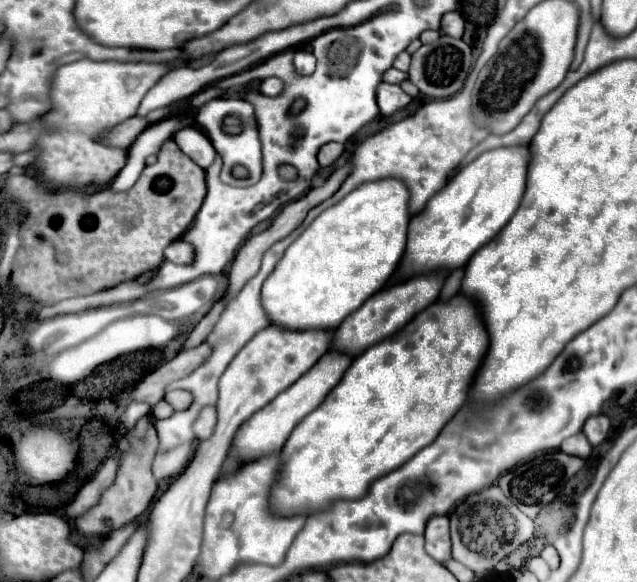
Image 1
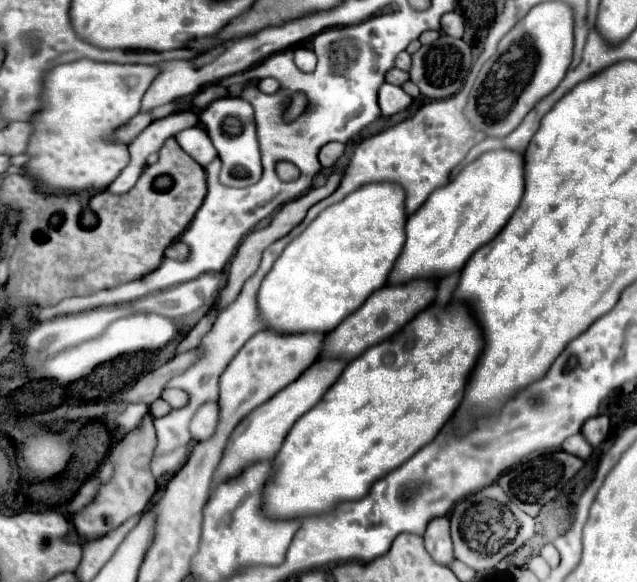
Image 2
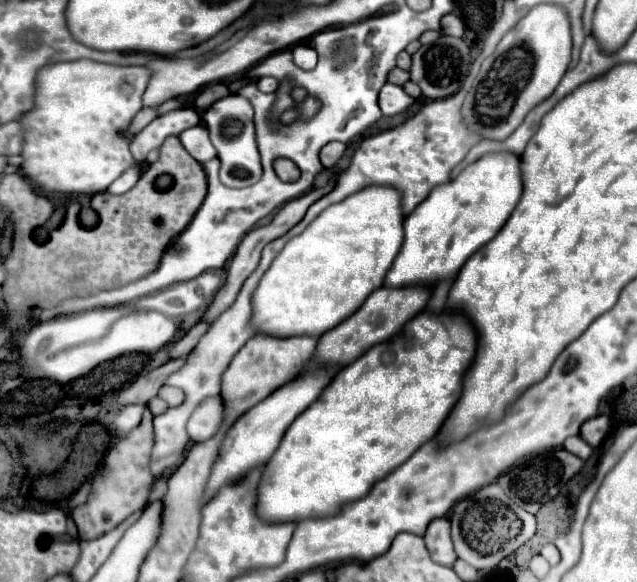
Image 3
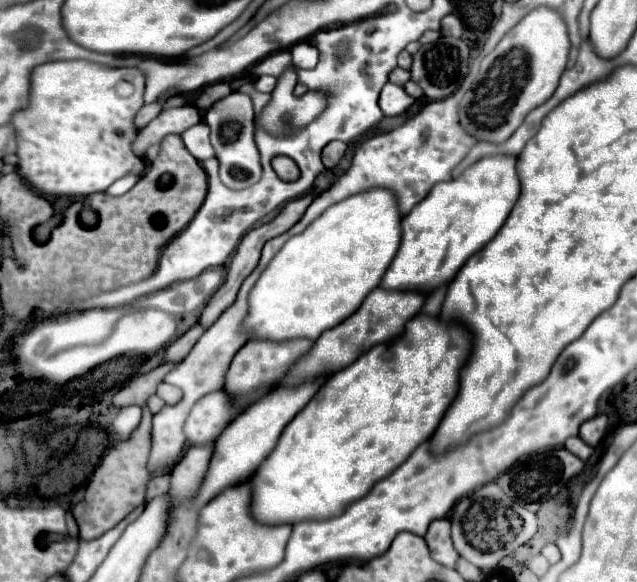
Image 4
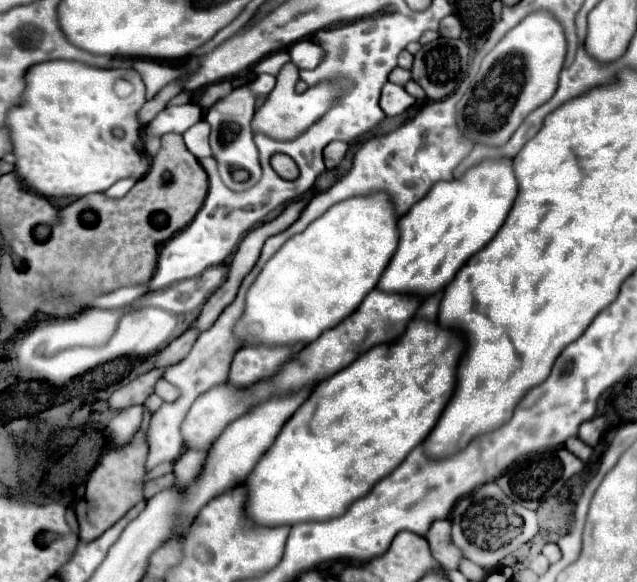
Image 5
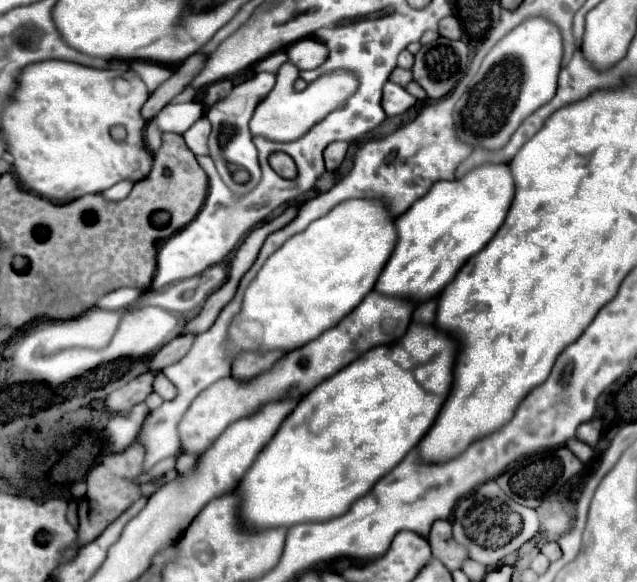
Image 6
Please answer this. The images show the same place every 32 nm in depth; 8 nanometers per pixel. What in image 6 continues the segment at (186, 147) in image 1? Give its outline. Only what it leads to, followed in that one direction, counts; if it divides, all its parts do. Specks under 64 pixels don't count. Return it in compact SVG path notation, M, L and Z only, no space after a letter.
M202 116L190 130L184 132L184 140L196 156L208 154L208 134L210 134L210 124L206 116Z

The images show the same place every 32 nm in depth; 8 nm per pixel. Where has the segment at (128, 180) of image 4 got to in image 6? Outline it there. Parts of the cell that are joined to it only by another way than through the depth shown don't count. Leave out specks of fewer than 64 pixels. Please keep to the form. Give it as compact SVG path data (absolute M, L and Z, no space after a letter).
M130 180L130 182L118 182L118 184L114 184L112 188L108 188L106 192L104 192L104 196L106 196L106 200L108 201L119 201L124 199L124 196L128 196L128 192L132 190L132 186L134 186L134 182Z

